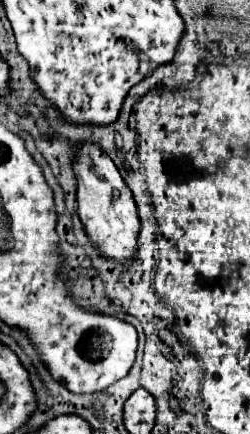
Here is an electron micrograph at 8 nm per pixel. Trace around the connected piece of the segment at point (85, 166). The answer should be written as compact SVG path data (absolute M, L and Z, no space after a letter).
M83 144L79 158L75 160L77 174L77 214L83 222L85 234L93 242L95 250L113 262L129 264L137 254L137 236L141 232L141 220L137 216L137 204L129 186L123 182L117 166L95 144Z

